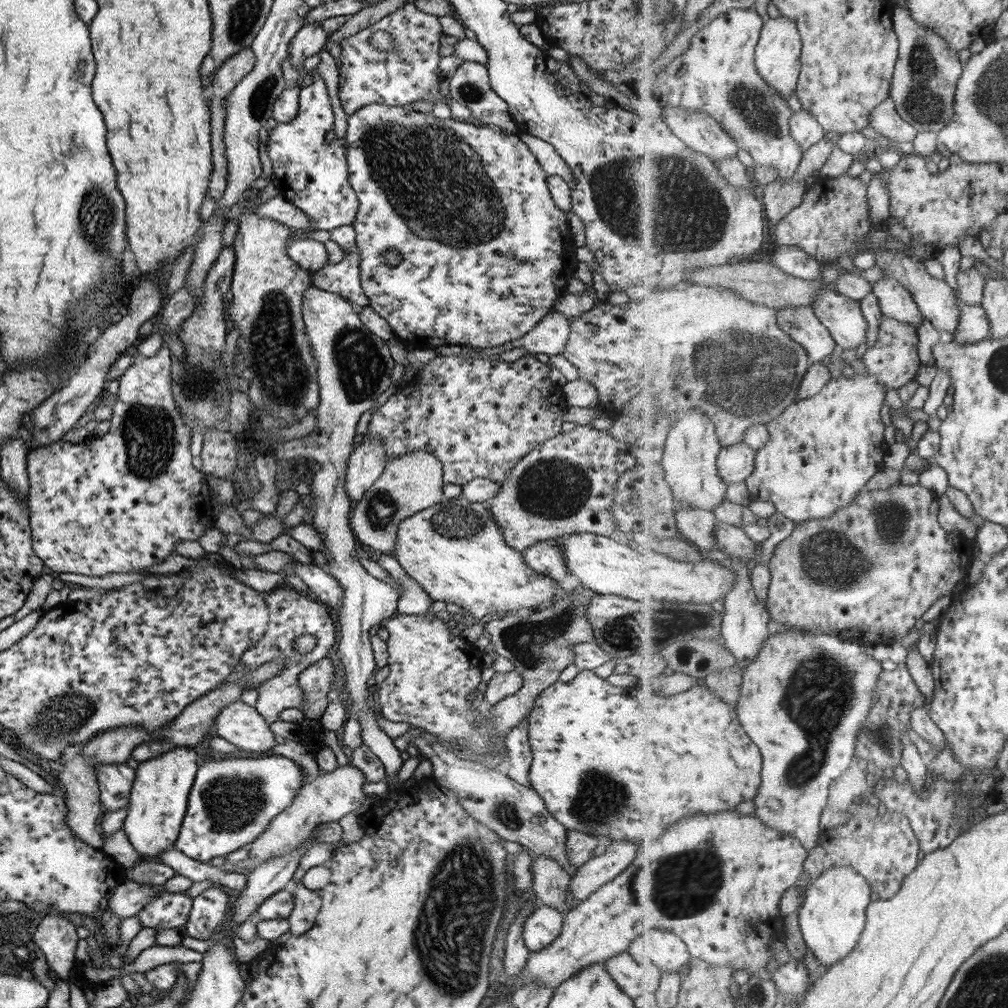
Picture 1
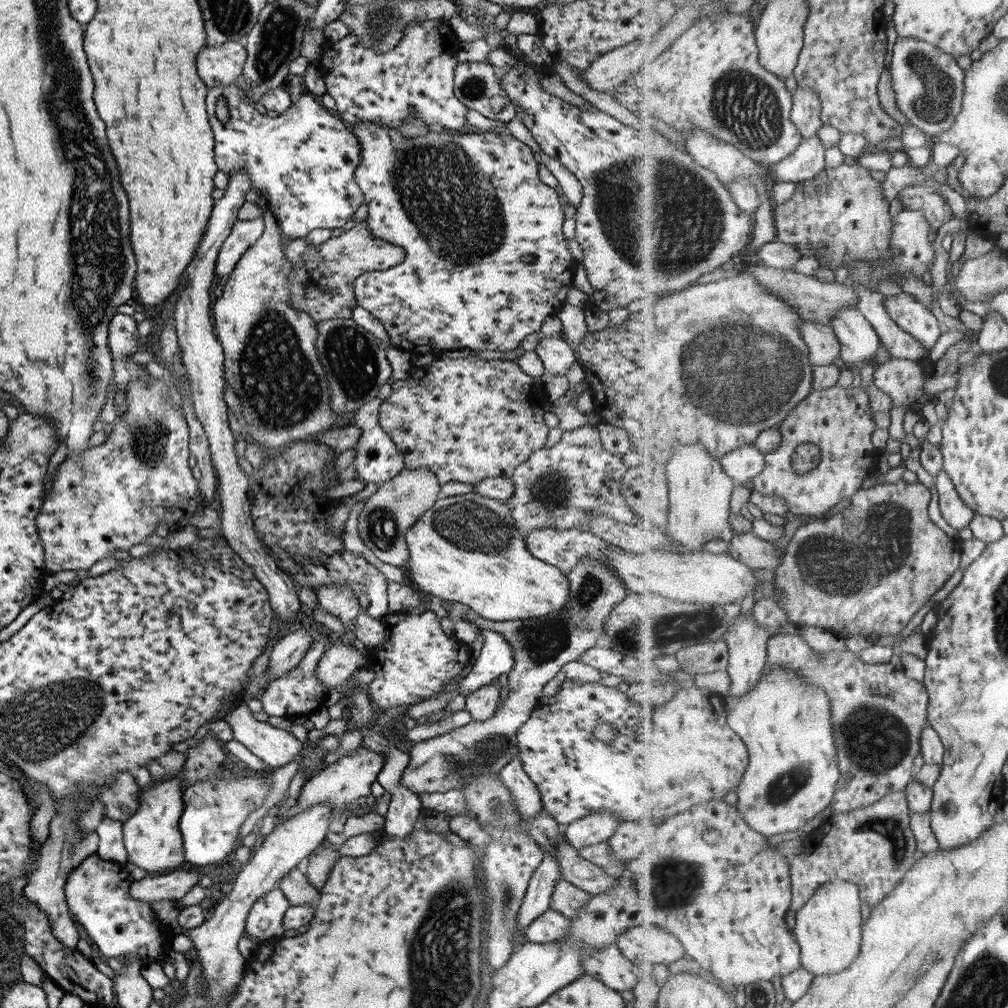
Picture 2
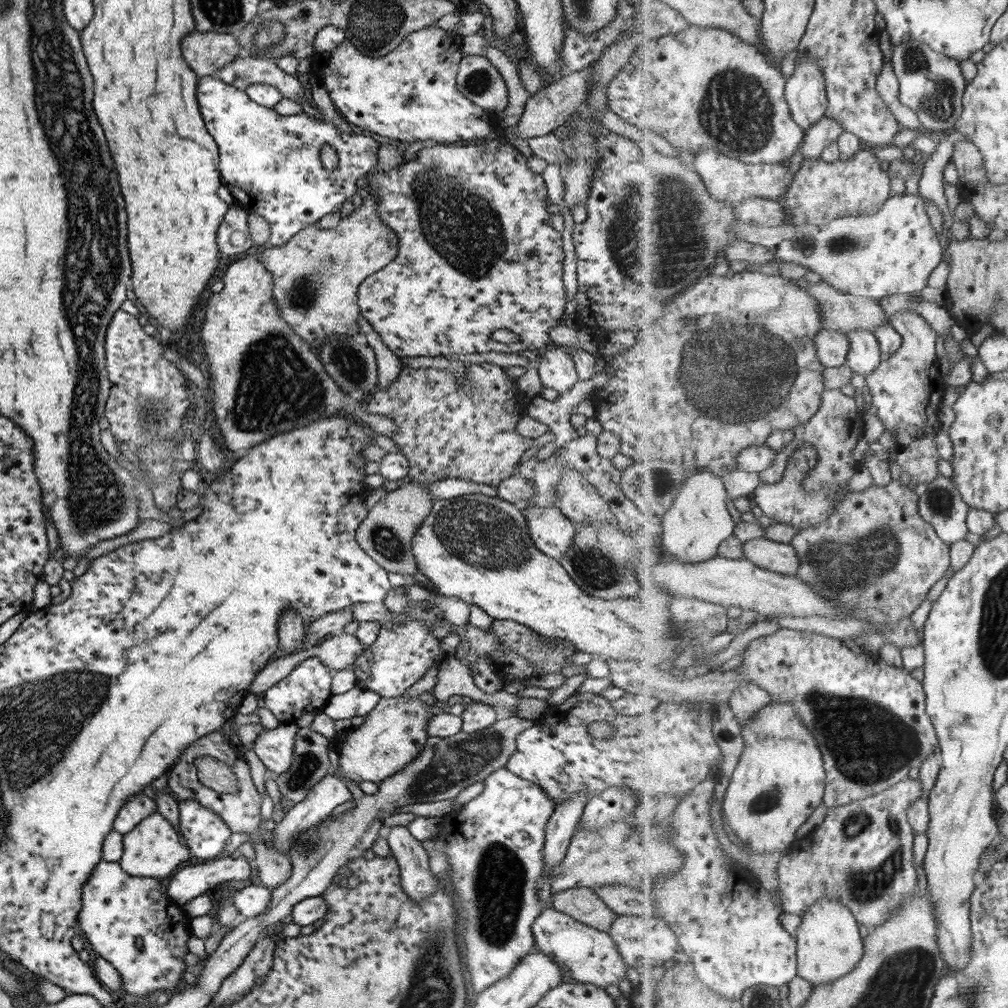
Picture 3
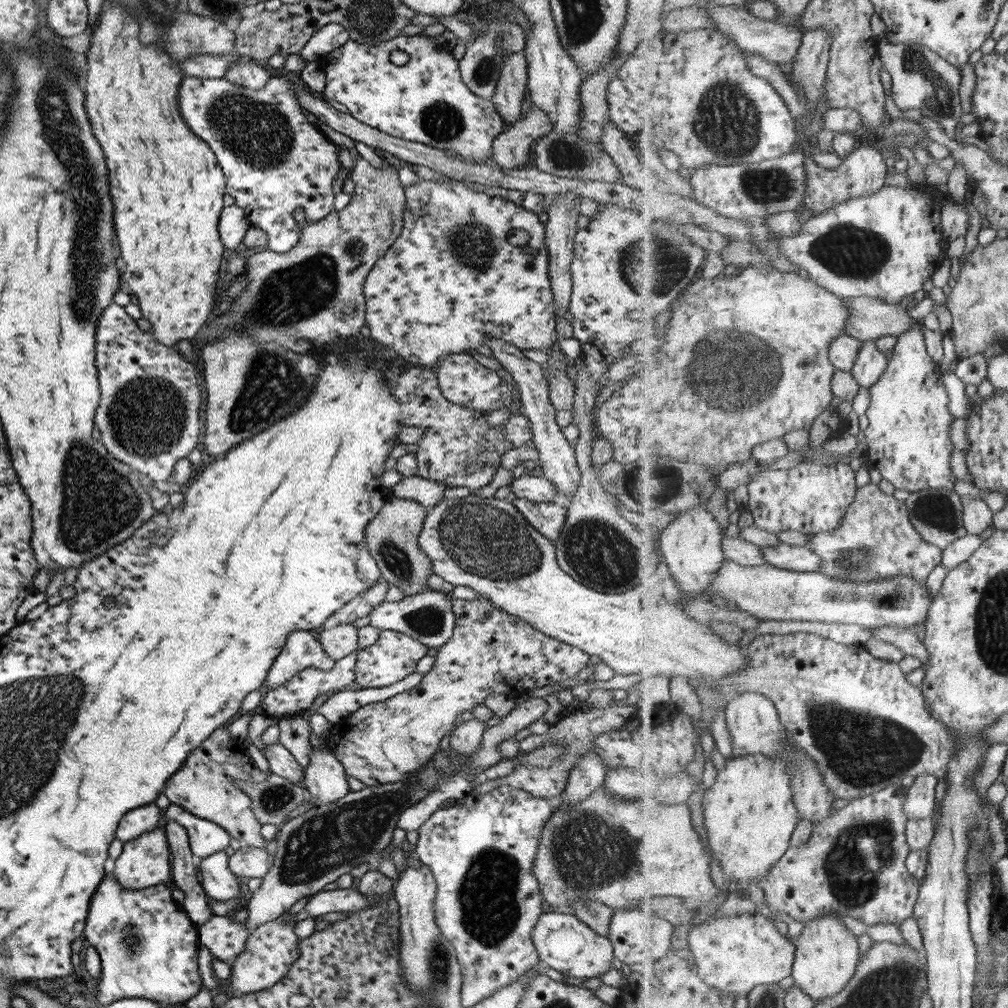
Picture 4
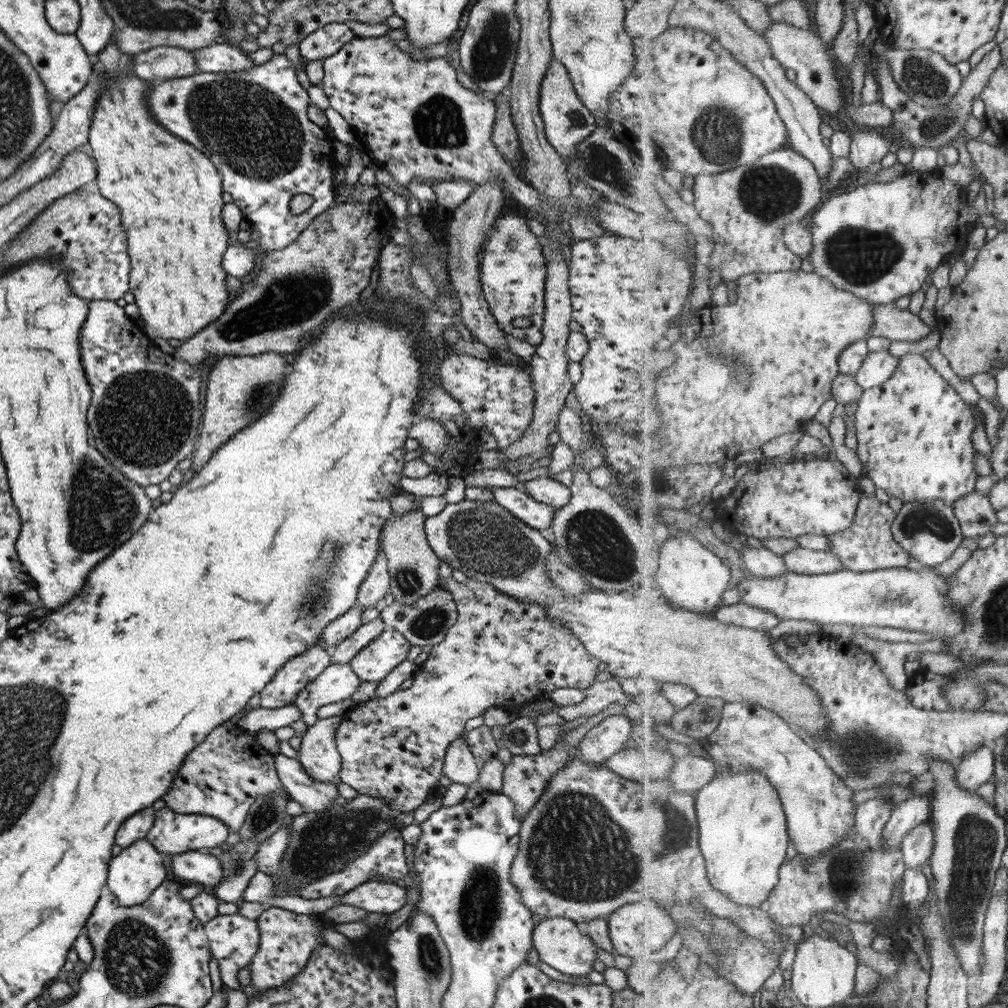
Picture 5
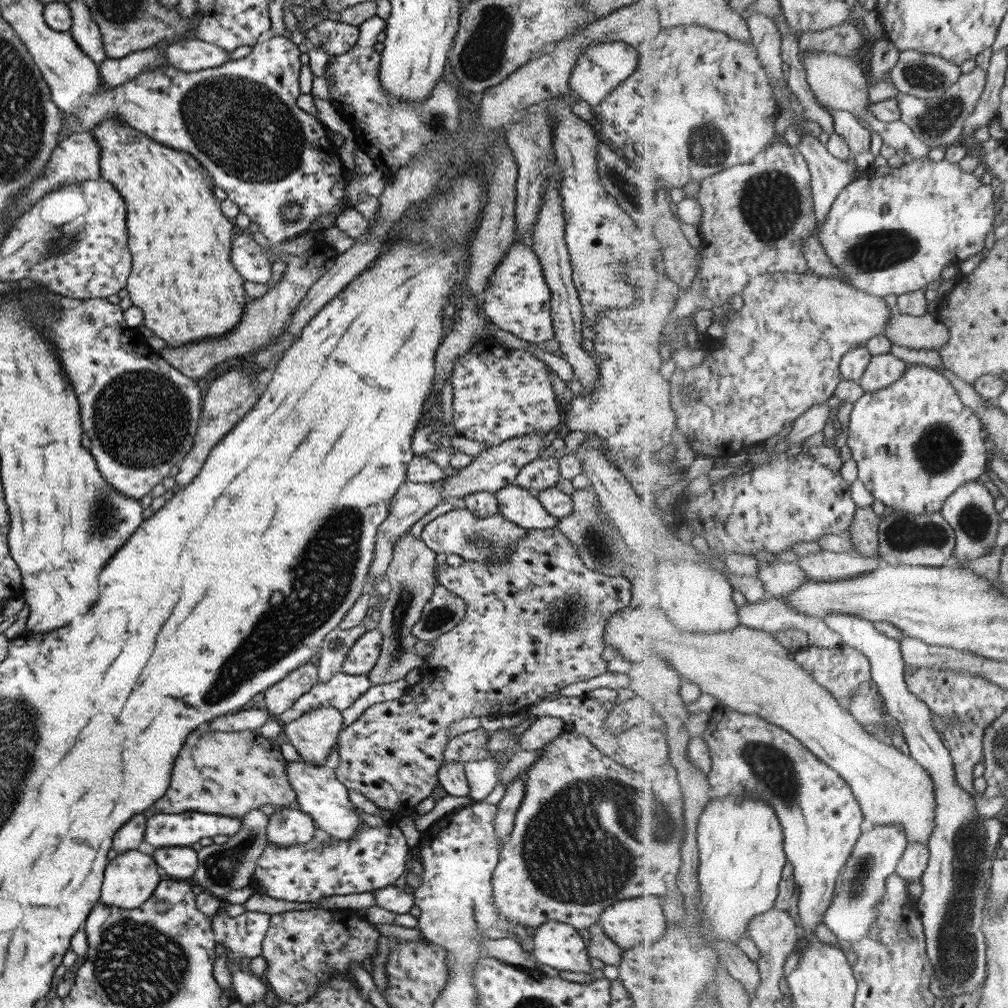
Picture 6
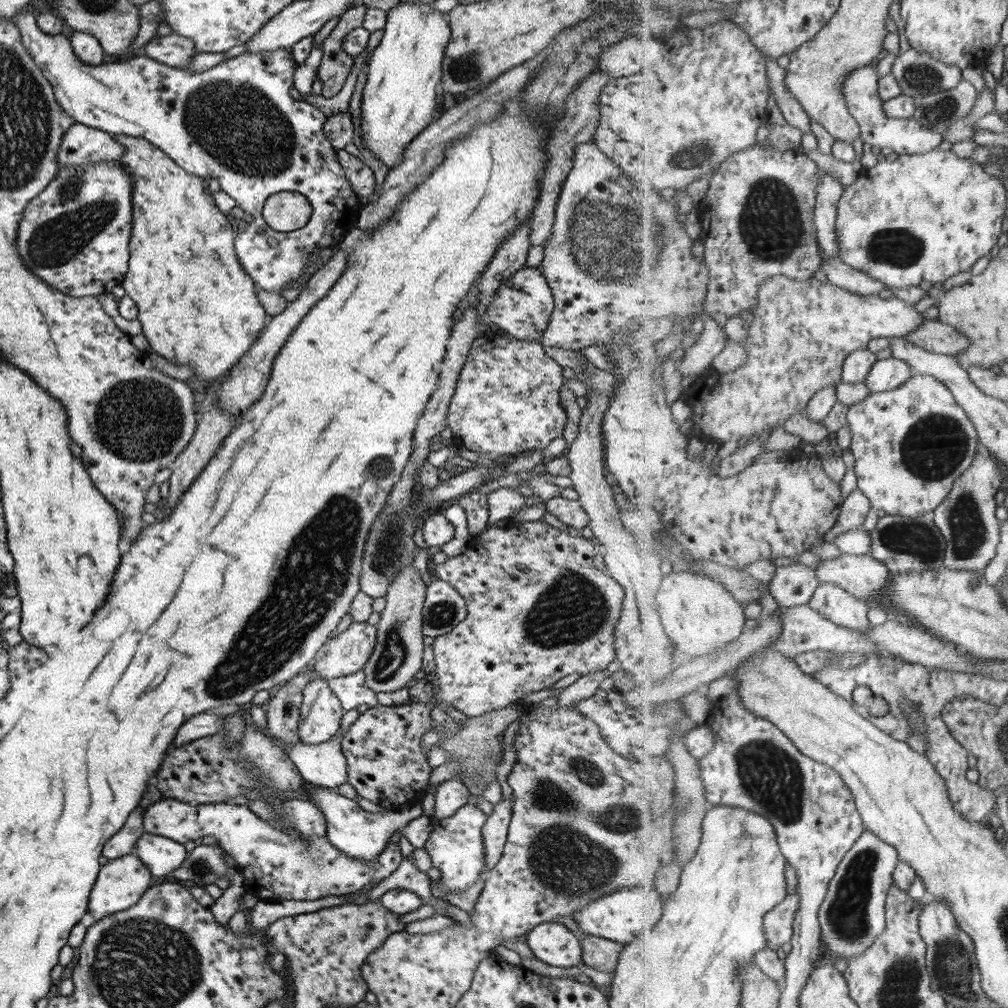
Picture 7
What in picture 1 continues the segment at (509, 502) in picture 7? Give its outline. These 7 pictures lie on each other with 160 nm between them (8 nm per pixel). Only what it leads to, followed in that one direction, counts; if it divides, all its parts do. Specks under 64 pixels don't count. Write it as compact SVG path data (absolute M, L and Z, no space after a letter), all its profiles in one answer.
M546 539L528 546L523 552L524 562L533 572L548 576L559 582L567 574L558 540Z

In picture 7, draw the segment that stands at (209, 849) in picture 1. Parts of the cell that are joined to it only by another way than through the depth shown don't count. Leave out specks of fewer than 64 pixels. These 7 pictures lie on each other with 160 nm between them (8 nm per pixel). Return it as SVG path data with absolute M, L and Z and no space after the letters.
M161 798L144 811L142 829L179 844L202 836L214 836L218 842L215 846L233 858L237 870L244 876L245 891L251 891L259 900L312 901L351 894L365 888L370 881L387 878L403 859L398 845L391 839L371 864L365 864L338 851L325 835L313 835L309 843L300 841L268 825L245 805L234 803L194 805Z

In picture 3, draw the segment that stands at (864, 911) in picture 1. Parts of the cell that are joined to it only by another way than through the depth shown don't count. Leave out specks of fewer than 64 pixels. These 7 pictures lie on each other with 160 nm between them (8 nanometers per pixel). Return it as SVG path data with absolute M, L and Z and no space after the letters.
M825 895L801 917L797 928L798 975L813 986L830 983L848 975L861 962L864 938L854 912L841 901Z

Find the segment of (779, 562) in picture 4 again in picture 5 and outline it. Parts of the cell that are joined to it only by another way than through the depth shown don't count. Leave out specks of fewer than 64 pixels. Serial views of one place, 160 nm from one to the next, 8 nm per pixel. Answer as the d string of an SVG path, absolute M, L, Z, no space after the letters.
M799 547L782 557L789 571L804 575L829 574L845 569L841 559L831 550L816 551Z

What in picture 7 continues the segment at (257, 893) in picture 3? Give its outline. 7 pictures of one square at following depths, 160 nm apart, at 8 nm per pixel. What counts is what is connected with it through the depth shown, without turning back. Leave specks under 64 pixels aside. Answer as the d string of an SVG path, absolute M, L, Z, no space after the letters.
M145 831L133 844L133 848L138 860L152 876L164 876L175 871L187 853L182 844Z

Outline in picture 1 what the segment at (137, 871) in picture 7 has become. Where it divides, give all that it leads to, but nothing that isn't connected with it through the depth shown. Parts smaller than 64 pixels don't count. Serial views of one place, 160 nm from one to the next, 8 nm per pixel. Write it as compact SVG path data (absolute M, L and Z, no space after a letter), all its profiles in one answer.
M179 746L165 751L157 759L141 762L135 768L122 829L141 860L159 861L158 854L172 848L186 811L187 796L198 762L194 750Z

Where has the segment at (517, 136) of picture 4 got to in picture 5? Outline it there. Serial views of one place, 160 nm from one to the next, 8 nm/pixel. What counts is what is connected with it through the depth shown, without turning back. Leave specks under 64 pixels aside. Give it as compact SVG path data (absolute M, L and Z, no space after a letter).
M489 181L480 184L471 191L467 197L453 212L446 228L448 238L449 259L447 259L446 272L448 273L451 288L456 292L460 302L458 312L459 320L469 330L470 334L487 346L491 352L509 352L507 343L503 339L503 333L496 325L493 316L487 309L487 303L481 295L481 285L479 285L479 262L481 262L481 245L485 240L488 230L494 220L500 214L503 200L507 193L502 191L502 184L499 181Z

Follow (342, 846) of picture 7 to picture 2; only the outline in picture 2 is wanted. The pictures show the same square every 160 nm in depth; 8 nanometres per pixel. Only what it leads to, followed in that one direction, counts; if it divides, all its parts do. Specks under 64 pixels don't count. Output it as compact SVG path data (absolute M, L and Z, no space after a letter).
M237 701L233 707L227 710L223 716L231 729L232 740L241 743L249 752L252 752L258 759L263 761L271 770L285 766L296 760L302 750L302 744L298 742L287 730L273 728L267 721L260 722L251 715L245 702Z

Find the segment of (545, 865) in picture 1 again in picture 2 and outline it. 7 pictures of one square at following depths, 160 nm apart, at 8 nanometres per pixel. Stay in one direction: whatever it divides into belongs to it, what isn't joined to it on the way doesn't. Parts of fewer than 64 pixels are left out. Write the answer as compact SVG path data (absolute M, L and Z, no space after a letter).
M557 879L554 882L550 896L551 901L548 905L549 909L560 912L570 920L581 910L589 898L591 895L588 892L565 882L563 879Z

